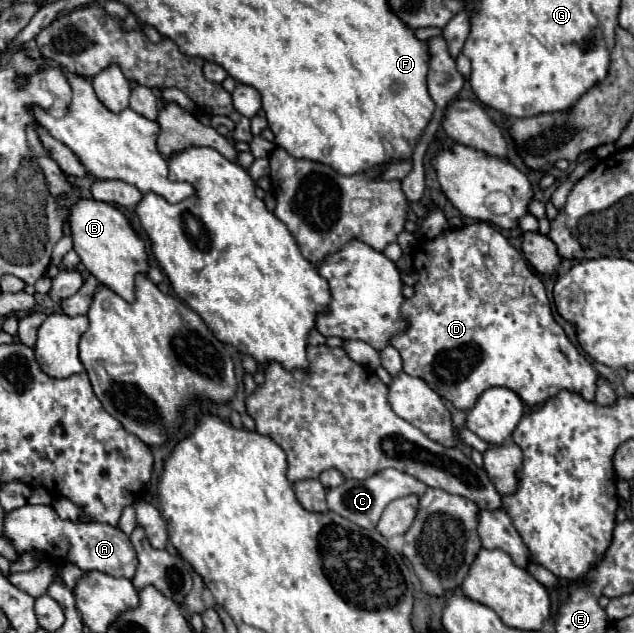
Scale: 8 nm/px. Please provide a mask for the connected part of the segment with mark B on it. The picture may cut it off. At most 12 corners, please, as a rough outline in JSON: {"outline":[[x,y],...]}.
{"outline":[[113,205],[71,209],[73,249],[101,285],[133,299],[145,241]]}

